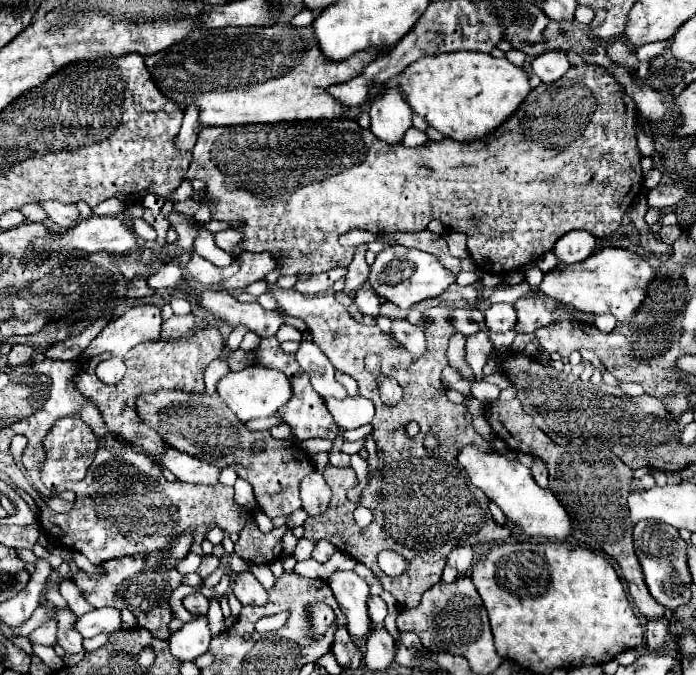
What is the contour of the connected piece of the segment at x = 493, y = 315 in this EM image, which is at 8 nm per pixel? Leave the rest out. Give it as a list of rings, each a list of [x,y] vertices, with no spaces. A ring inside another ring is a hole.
[[[495,303],[485,309],[485,325],[489,331],[495,333],[507,333],[515,327],[517,313],[515,307],[509,303]]]

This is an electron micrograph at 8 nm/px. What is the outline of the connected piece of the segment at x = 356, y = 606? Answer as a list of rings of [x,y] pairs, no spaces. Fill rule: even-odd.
[[[335,571],[329,577],[329,587],[347,617],[349,633],[353,637],[367,637],[373,629],[367,615],[367,583],[355,571]]]

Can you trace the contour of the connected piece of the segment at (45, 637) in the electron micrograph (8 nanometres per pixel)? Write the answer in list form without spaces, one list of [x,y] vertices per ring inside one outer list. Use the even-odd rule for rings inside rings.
[[[47,621],[39,629],[35,629],[27,639],[31,641],[31,645],[47,645],[47,647],[53,647],[55,645],[55,633],[57,633],[55,621]]]

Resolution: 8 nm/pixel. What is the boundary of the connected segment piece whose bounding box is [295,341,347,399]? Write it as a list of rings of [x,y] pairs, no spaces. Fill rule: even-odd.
[[[301,341],[301,349],[297,351],[297,361],[299,365],[309,373],[311,385],[321,397],[335,397],[335,399],[345,399],[347,391],[341,383],[335,381],[333,373],[335,367],[331,365],[329,357],[311,341]]]

